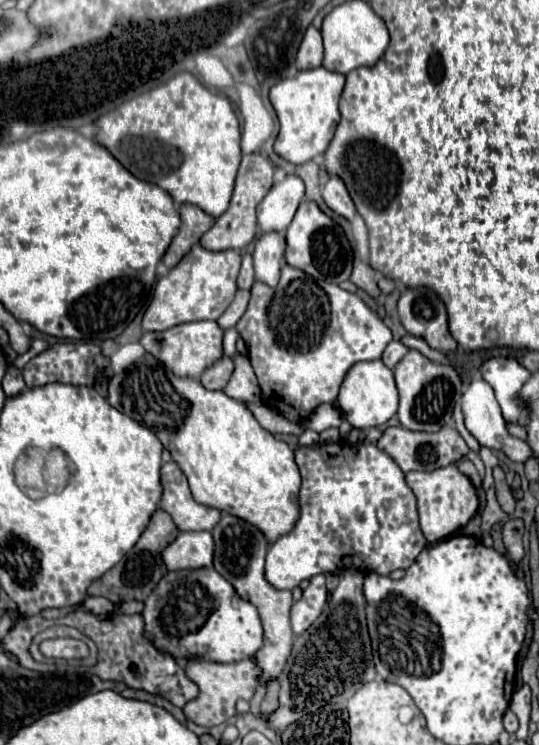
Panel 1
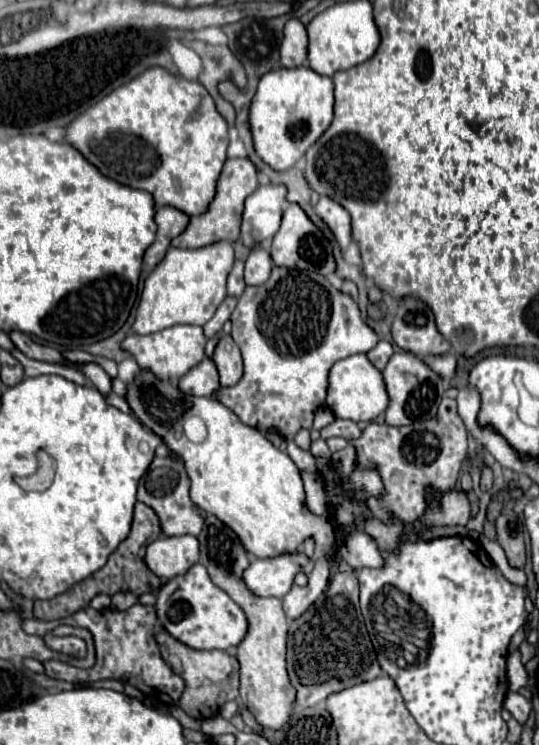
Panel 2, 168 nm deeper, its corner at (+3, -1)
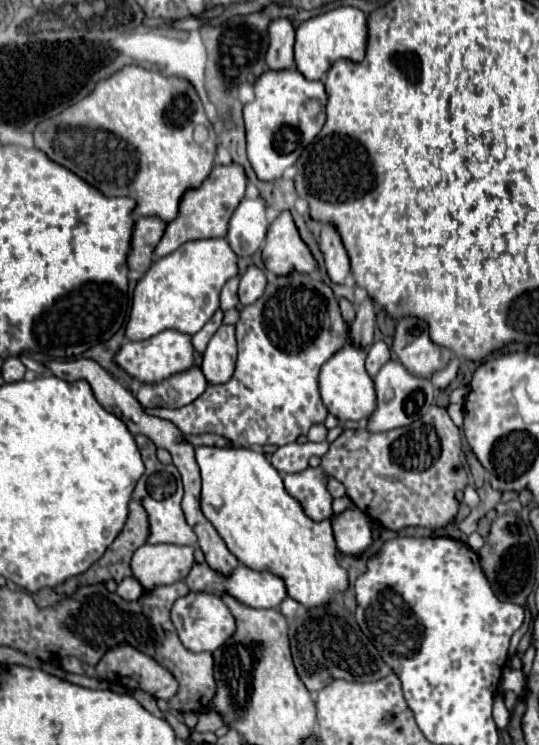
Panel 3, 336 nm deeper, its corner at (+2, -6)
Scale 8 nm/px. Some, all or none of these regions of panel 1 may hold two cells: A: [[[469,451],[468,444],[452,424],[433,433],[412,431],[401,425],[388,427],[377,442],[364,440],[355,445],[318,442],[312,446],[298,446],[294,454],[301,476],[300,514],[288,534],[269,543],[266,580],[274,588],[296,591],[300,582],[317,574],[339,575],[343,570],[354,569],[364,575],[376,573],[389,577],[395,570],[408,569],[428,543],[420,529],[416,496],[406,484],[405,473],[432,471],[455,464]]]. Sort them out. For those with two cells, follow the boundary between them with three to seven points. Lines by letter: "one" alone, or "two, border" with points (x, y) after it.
A: two, border (377, 442), (376, 444), (405, 472)

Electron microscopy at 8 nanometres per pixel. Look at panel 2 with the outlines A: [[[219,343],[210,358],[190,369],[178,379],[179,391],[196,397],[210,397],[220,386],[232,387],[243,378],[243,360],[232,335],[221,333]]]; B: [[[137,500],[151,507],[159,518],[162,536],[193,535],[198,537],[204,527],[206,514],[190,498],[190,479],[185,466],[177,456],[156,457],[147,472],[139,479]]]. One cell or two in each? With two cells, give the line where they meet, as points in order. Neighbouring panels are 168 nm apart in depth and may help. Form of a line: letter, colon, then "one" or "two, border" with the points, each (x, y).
A: two, border (209, 358), (216, 369), (220, 385)
B: one

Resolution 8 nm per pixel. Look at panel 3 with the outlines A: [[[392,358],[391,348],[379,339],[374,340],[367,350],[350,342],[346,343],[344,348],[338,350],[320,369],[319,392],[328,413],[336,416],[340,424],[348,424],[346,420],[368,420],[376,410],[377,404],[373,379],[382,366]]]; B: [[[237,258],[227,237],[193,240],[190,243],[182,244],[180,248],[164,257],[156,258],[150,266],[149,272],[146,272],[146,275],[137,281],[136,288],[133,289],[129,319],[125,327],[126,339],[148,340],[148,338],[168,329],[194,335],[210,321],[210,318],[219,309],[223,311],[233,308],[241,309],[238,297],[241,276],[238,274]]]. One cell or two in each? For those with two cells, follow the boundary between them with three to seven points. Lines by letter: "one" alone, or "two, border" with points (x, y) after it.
A: two, border (366, 350), (364, 367), (372, 379)
B: two, border (238, 275), (230, 277), (223, 284), (219, 296), (220, 308)

